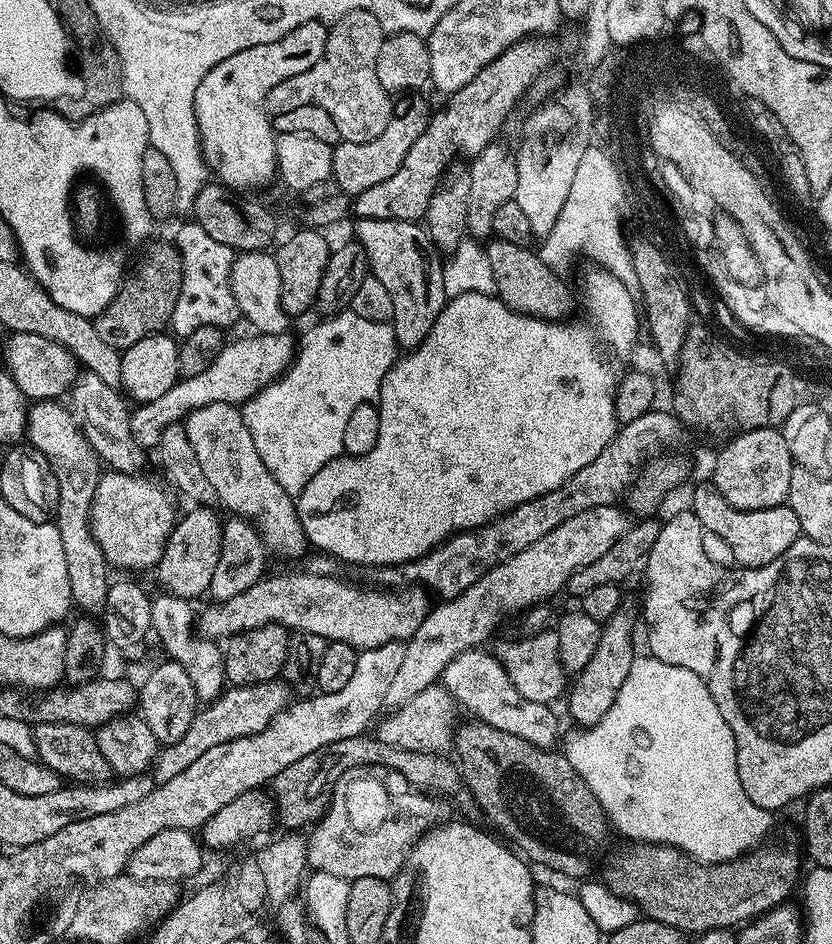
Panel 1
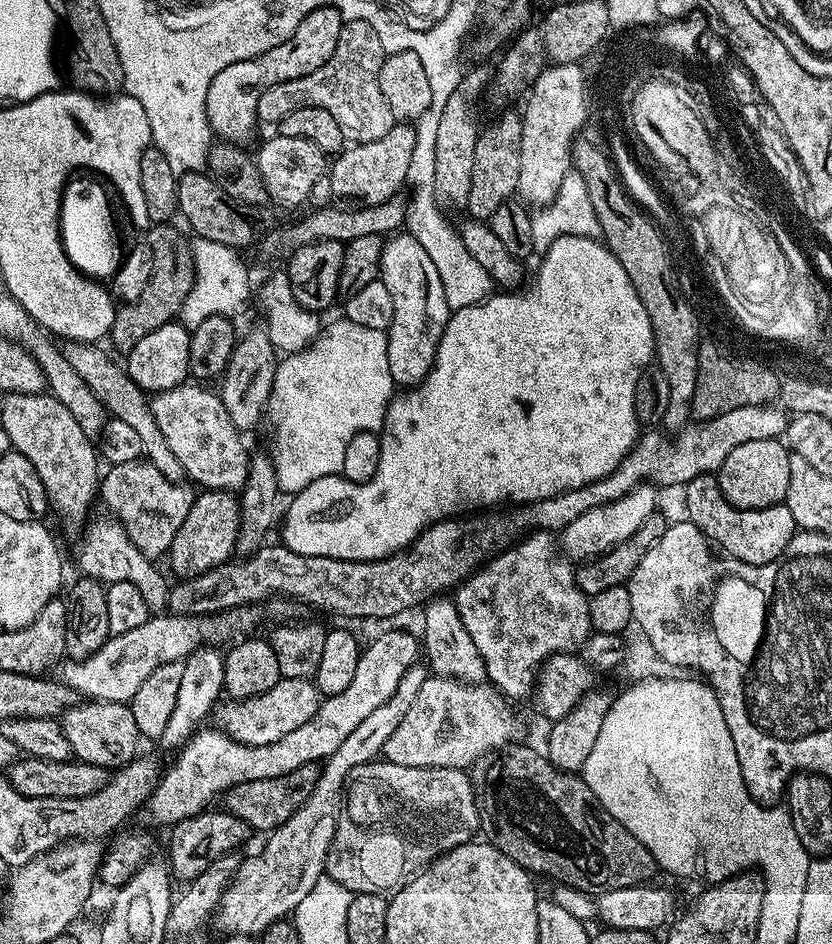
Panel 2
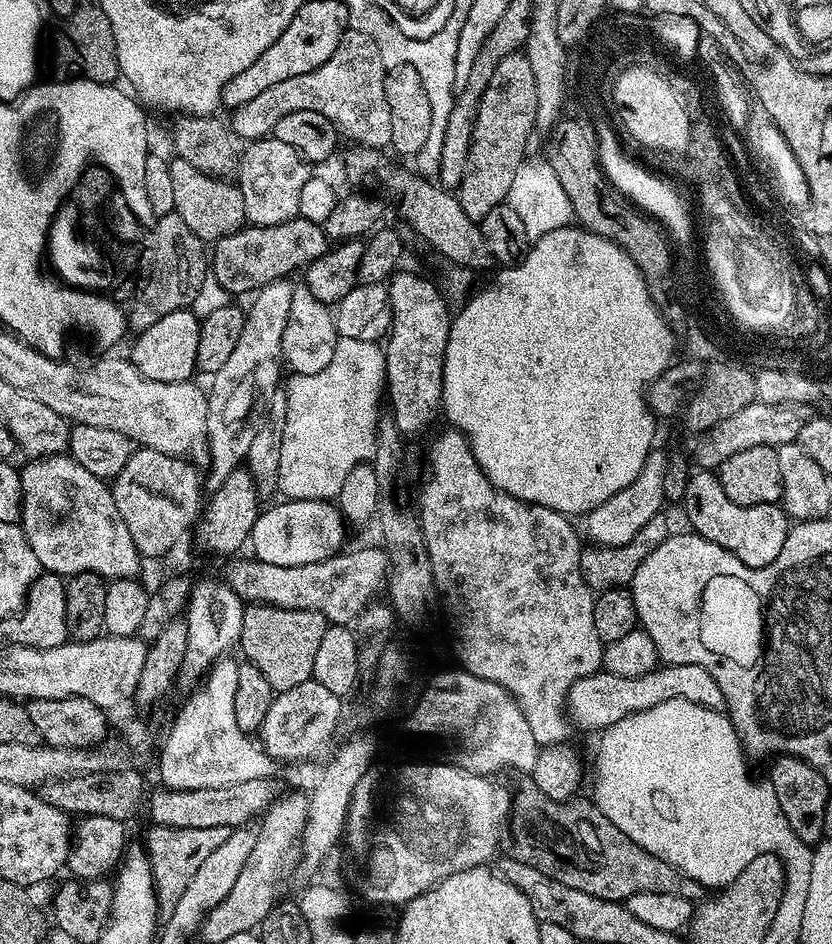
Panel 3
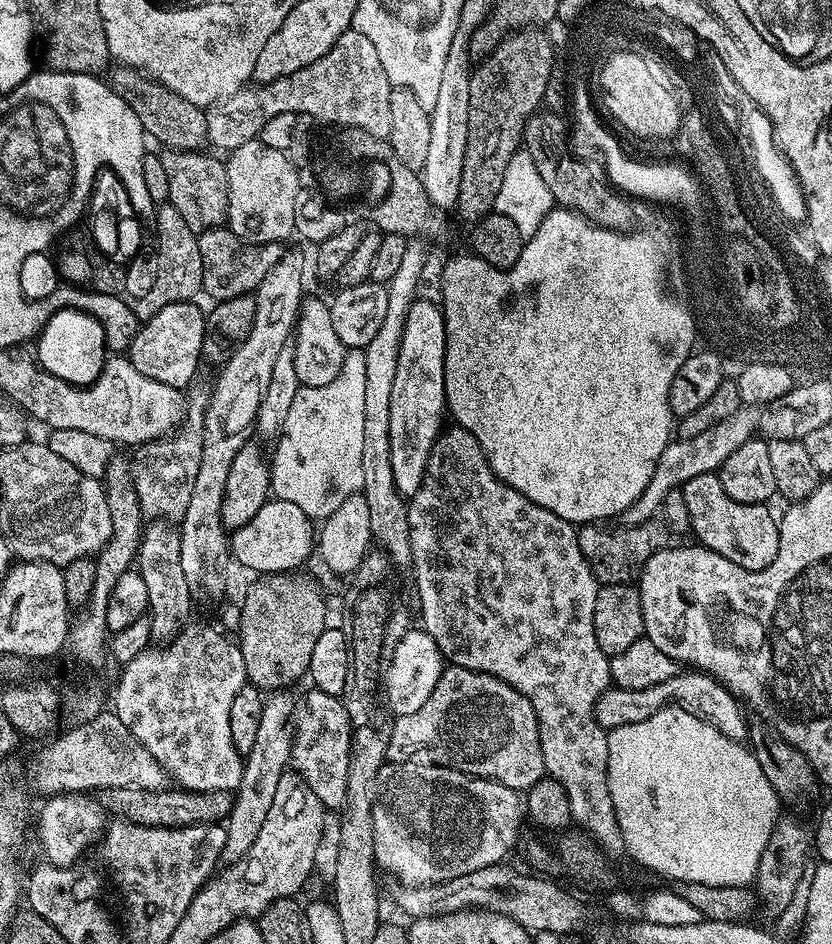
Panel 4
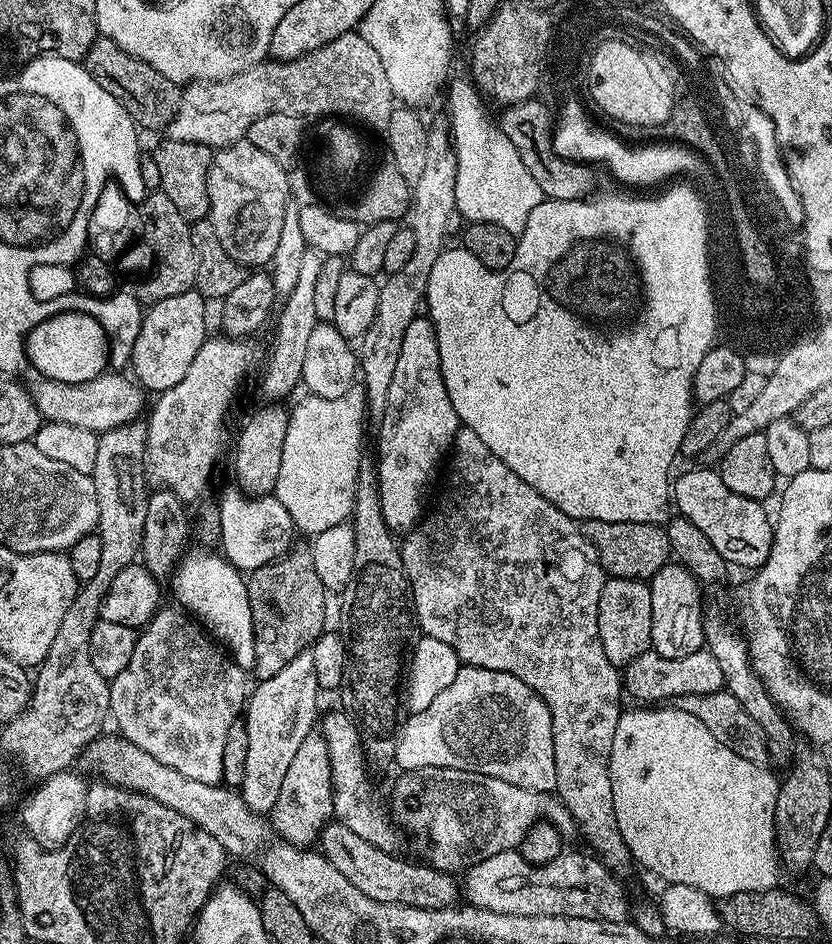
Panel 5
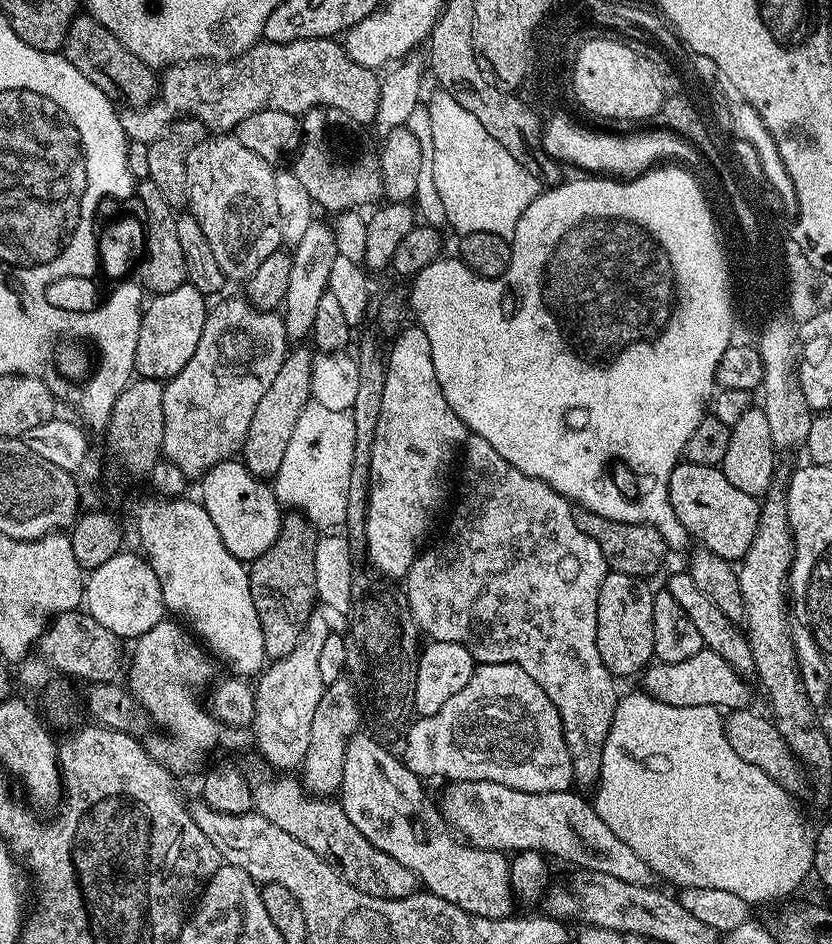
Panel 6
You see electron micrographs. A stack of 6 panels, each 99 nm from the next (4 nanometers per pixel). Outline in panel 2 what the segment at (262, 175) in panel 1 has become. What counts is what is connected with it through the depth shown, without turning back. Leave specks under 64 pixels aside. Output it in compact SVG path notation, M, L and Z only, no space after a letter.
M320 7L306 14L306 18L298 22L298 30L294 30L286 42L274 46L274 50L266 50L266 54L226 66L226 70L222 70L222 74L210 82L210 90L206 94L206 114L213 133L224 142L244 142L240 140L251 134L252 127L257 127L256 111L261 94L270 86L302 78L310 74L313 68L326 66L326 62L330 62L330 54L334 54L334 46L338 46L338 34L344 29L345 23L336 8Z

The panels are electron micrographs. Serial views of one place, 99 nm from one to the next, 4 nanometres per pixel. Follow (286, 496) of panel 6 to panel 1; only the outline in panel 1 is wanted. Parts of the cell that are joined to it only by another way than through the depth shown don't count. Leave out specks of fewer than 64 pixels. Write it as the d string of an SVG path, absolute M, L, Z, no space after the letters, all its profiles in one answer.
M351 310L337 312L335 316L321 319L321 321L321 324L316 328L316 364L293 363L279 379L273 380L272 383L261 389L256 396L245 401L242 405L244 421L250 430L250 438L254 438L254 450L258 450L258 458L262 458L262 462L266 462L266 470L270 470L270 474L274 474L274 478L280 483L282 490L286 490L294 498L299 496L300 491L306 486L306 482L310 482L310 478L314 478L314 474L318 474L318 470L322 470L322 466L326 466L326 462L335 460L337 456L344 452L342 434L346 434L346 421L350 418L350 414L354 414L354 410L360 404L379 401L382 378L386 378L386 374L398 358L396 335L390 322L370 322L370 318L363 318L354 314Z

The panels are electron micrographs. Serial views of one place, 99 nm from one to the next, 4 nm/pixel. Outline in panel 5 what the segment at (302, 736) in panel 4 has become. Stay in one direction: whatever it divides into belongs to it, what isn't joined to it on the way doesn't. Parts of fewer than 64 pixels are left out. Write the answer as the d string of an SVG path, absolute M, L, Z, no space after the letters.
M343 710L323 713L322 731L326 738L328 753L332 759L332 814L339 823L350 826L358 838L366 838L370 846L378 846L387 852L396 852L397 825L389 809L376 797L372 784L368 781L370 765L364 758L364 747L356 729L356 723Z

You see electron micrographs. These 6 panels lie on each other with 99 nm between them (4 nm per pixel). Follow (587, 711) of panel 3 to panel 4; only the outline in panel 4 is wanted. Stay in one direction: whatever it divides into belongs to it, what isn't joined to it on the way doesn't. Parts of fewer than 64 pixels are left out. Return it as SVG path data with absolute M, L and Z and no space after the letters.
M699 670L679 671L674 678L666 678L666 682L658 682L658 686L646 686L646 690L626 690L610 686L598 698L596 717L603 728L611 730L618 726L630 726L634 722L646 722L646 718L658 714L663 708L686 710L686 714L702 718L702 722L714 726L718 734L726 734L726 738L731 740L744 742L749 739L750 720L747 720L749 717L741 701L715 676Z

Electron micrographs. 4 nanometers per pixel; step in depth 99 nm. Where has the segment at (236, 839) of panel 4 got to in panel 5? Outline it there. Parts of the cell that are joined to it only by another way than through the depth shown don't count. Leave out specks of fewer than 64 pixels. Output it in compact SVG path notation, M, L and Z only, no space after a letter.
M311 651L298 654L298 658L293 658L283 670L278 670L274 678L259 681L251 689L242 716L250 746L246 750L246 774L238 789L250 810L268 814L274 802L278 802L278 790L282 790L282 778L286 778L294 753L317 727L316 692L318 685Z

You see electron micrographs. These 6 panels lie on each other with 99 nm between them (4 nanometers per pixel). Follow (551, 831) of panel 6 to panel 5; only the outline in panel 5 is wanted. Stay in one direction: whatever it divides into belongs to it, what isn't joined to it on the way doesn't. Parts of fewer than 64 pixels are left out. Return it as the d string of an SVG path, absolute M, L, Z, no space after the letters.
M419 768L409 772L401 771L399 775L392 788L391 815L403 831L405 828L408 832L425 832L428 835L426 860L437 872L460 874L494 854L519 849L530 826L543 820L554 825L561 837L575 837L578 832L570 810L566 810L564 803L551 792L522 790L522 786L510 786L510 782L502 782L502 778L490 778L486 774L449 768Z

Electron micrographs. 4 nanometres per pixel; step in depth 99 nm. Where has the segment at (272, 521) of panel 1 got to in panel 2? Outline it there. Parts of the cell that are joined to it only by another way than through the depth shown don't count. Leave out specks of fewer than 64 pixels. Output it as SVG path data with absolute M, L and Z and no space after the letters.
M185 382L177 388L155 393L150 403L162 438L182 462L185 477L193 485L214 492L236 492L248 478L250 448L244 445L241 429L230 422L230 414L219 395L200 382Z

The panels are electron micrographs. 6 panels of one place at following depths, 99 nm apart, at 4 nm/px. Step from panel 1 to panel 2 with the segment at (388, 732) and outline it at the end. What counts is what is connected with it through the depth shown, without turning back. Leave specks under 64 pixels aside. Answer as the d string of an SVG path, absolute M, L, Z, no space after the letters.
M429 675L428 680L422 682L422 690L418 690L414 702L410 702L406 718L402 718L394 734L386 738L383 759L398 766L471 769L476 761L485 759L497 750L507 749L509 744L521 739L520 724L511 707L513 705L486 682L468 684L454 677Z

